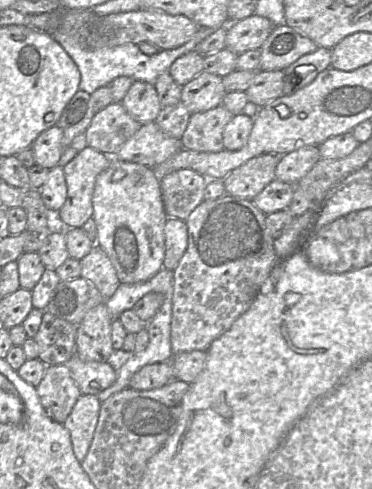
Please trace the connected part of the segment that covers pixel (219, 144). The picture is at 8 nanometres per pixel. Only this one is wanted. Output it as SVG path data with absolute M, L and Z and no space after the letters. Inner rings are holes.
M223 105L205 112L193 113L181 137L183 149L198 152L220 152L225 149L223 132L234 117Z

